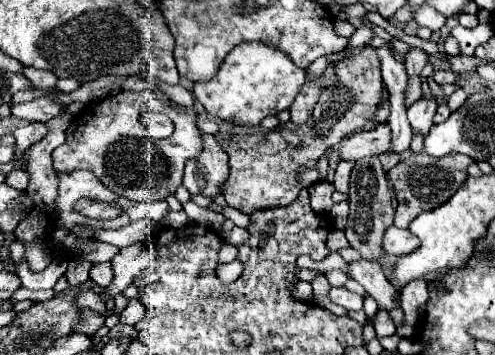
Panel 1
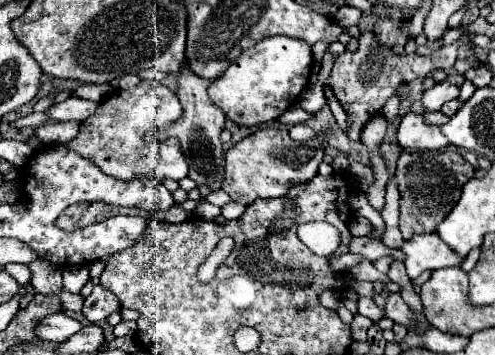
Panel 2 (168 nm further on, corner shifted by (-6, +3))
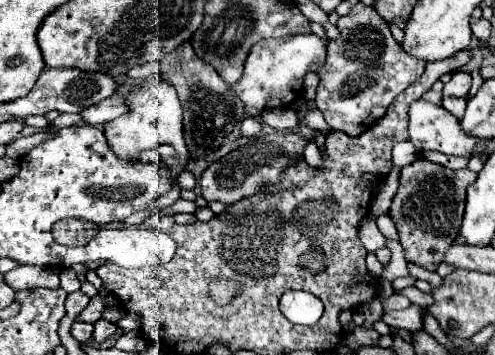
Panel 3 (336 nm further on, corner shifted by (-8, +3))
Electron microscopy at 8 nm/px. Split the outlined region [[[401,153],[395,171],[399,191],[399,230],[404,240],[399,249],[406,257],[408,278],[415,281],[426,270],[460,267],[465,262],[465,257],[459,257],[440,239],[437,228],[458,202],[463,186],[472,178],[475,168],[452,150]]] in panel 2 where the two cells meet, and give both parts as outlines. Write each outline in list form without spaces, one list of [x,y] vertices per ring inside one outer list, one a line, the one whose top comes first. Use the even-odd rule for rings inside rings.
[[[452,150],[401,153],[395,176],[399,191],[399,230],[403,240],[410,240],[414,235],[436,234],[440,223],[461,197],[463,186],[472,178],[475,168]]]
[[[437,233],[414,235],[404,241],[399,249],[405,254],[406,273],[412,281],[426,270],[460,267],[465,262],[465,257],[451,251]]]

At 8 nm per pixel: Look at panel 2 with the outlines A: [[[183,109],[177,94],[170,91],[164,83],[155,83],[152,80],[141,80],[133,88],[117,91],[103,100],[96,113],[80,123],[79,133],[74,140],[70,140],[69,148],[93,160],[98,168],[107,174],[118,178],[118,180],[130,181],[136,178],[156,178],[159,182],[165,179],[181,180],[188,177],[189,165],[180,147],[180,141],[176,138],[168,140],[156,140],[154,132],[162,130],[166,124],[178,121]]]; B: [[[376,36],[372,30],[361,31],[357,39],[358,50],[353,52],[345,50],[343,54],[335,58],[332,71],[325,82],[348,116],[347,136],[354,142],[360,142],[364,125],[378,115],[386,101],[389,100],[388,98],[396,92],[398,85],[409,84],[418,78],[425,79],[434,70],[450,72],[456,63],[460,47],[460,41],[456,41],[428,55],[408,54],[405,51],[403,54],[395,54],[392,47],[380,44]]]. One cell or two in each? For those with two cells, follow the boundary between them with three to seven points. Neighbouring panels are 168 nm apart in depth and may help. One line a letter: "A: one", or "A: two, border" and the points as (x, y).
A: one
B: one

